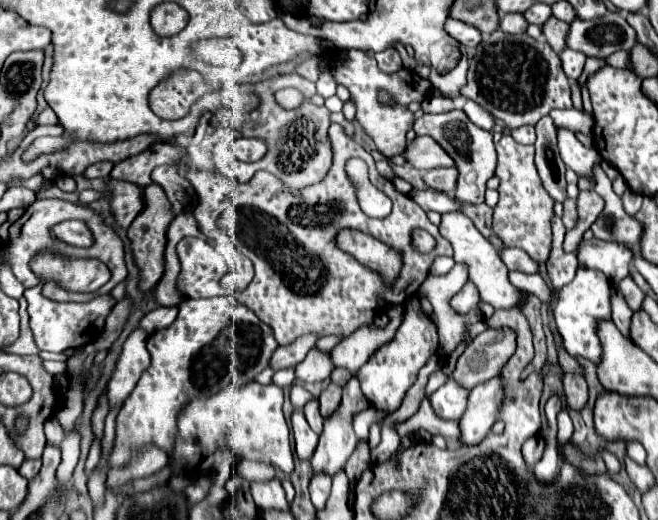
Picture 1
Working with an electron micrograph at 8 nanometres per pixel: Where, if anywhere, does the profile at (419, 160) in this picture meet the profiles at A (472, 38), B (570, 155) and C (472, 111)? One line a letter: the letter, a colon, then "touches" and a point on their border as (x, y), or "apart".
A: apart
B: apart
C: apart

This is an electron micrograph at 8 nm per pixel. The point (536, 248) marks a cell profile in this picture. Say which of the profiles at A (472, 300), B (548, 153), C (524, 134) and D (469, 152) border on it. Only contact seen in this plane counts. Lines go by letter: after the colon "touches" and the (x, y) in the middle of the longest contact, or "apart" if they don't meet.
A: apart
B: touches (539, 177)
C: touches (518, 142)
D: touches (497, 158)

